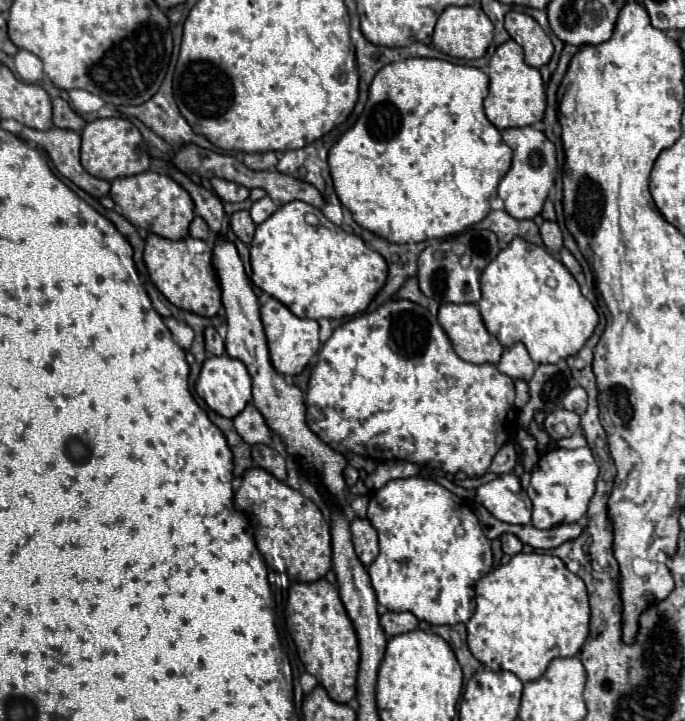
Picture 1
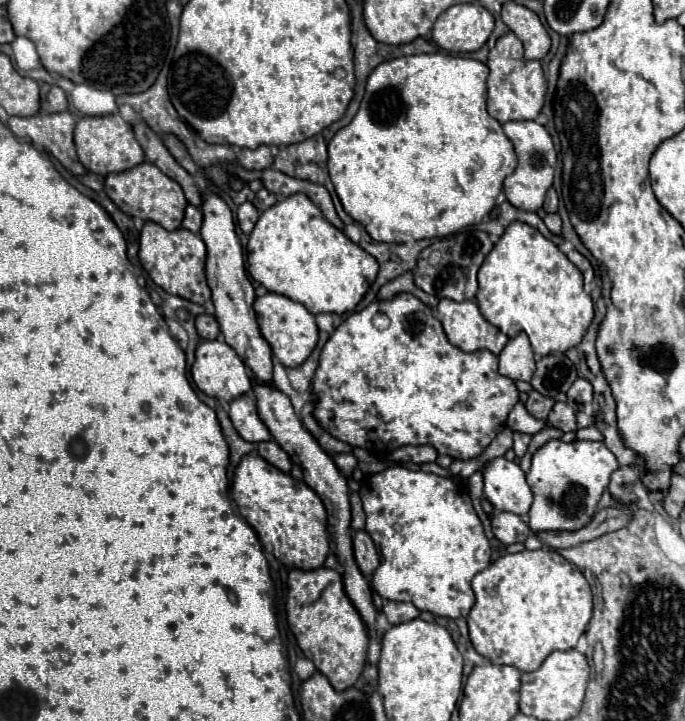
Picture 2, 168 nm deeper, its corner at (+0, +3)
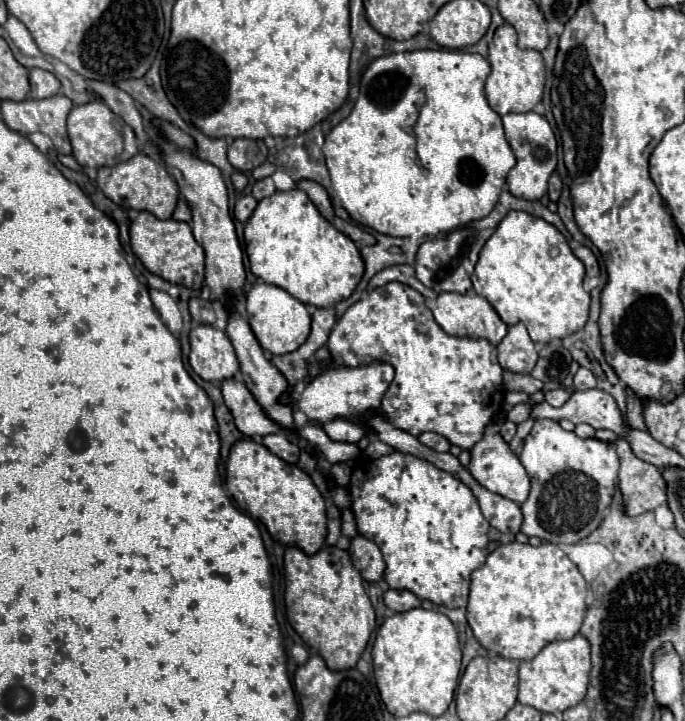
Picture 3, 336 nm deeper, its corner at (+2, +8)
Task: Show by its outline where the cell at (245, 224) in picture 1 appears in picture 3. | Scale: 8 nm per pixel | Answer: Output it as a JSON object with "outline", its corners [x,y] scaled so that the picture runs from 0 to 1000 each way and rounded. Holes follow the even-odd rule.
{"outline":[[[353,272],[353,275],[347,275],[347,280],[345,280],[345,286],[342,286],[342,300],[345,300],[345,305],[350,305],[350,308],[356,311],[356,308],[368,300],[374,283],[377,283],[377,280],[374,280],[368,272]]]}

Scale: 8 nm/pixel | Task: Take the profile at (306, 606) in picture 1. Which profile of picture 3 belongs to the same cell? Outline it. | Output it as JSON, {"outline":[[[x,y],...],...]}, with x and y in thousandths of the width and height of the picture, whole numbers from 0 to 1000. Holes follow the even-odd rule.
{"outline":[[[473,757],[458,771],[447,771],[438,760],[420,760],[415,768],[415,791],[415,832],[426,871],[447,896],[473,913],[485,932],[520,926],[546,871],[546,843],[528,813],[528,799],[514,785],[508,766],[491,757]]]}

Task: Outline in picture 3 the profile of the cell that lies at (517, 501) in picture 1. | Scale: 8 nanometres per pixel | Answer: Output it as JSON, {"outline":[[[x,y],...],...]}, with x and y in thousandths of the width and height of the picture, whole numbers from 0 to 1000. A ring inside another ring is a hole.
{"outline":[[[721,583],[709,591],[707,596],[707,607],[692,616],[692,621],[686,624],[689,627],[689,638],[686,638],[686,646],[683,652],[689,655],[689,660],[707,674],[712,677],[715,682],[721,685],[730,685],[753,699],[762,699],[768,691],[771,691],[771,682],[774,682],[774,663],[765,652],[765,646],[759,644],[759,638],[747,630],[745,619],[733,610],[730,605],[730,583]]]}

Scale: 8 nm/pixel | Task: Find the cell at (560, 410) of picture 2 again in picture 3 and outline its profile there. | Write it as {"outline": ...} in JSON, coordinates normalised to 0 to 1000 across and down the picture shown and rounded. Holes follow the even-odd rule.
{"outline":[[[820,538],[797,544],[797,558],[800,558],[800,560],[806,560],[809,566],[818,566],[818,563],[823,563],[829,552],[832,552],[832,544],[826,544],[826,541],[820,541]]]}

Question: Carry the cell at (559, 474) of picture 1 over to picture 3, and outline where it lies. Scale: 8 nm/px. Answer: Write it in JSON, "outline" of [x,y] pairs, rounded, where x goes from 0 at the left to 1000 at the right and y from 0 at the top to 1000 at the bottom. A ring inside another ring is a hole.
{"outline":[[[782,583],[774,602],[765,610],[759,641],[768,649],[777,680],[771,693],[762,699],[765,727],[762,738],[768,743],[782,743],[809,755],[841,755],[873,732],[879,710],[893,696],[893,682],[902,660],[902,632],[896,613],[876,613],[870,607],[844,607],[838,599],[826,599],[809,583]]]}

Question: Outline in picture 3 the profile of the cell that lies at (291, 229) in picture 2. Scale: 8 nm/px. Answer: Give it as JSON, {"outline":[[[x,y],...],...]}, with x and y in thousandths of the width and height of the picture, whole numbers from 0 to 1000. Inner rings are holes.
{"outline":[[[435,261],[420,266],[400,266],[397,272],[380,277],[374,294],[358,311],[356,333],[368,380],[382,386],[388,394],[415,399],[441,422],[455,422],[461,427],[488,424],[505,416],[520,402],[526,386],[531,383],[531,361],[520,338],[505,325],[491,319],[479,305],[473,305],[464,288],[453,280],[450,269]]]}

